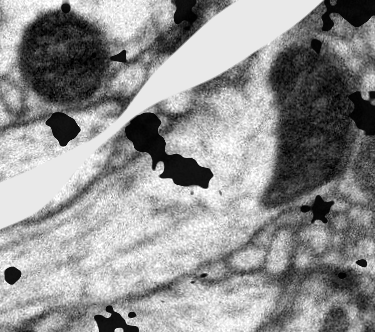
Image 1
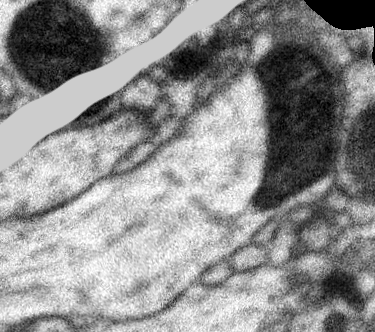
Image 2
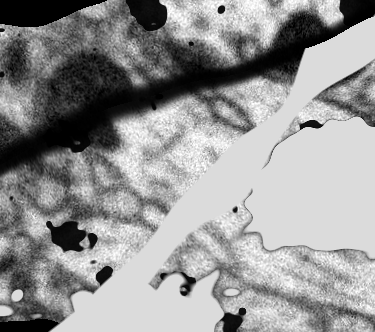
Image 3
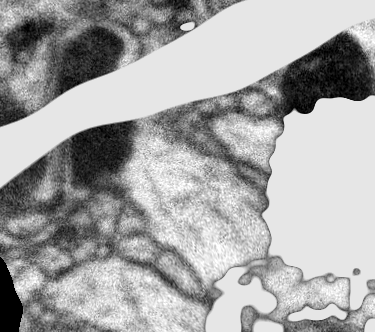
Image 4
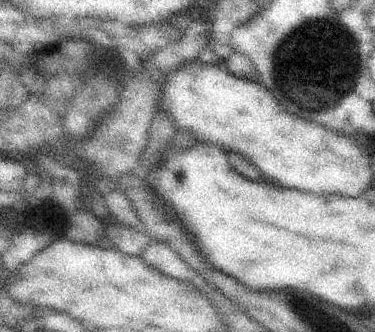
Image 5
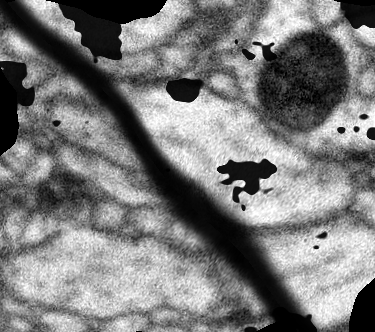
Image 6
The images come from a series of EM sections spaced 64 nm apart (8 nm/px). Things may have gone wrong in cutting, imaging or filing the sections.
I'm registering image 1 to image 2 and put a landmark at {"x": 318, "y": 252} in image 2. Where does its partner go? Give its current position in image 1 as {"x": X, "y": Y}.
{"x": 319, "y": 253}

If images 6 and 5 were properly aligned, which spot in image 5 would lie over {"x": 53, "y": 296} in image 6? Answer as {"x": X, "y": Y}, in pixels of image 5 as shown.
{"x": 45, "y": 304}

